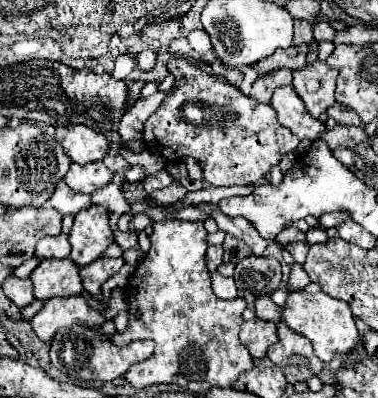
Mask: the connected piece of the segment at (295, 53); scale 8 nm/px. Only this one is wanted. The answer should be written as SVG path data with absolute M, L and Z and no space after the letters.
M304 43L300 47L288 47L288 49L276 49L274 55L270 55L264 61L258 61L256 65L252 65L252 69L258 71L258 75L270 73L274 69L300 69L306 65L306 55L310 51L310 43Z

